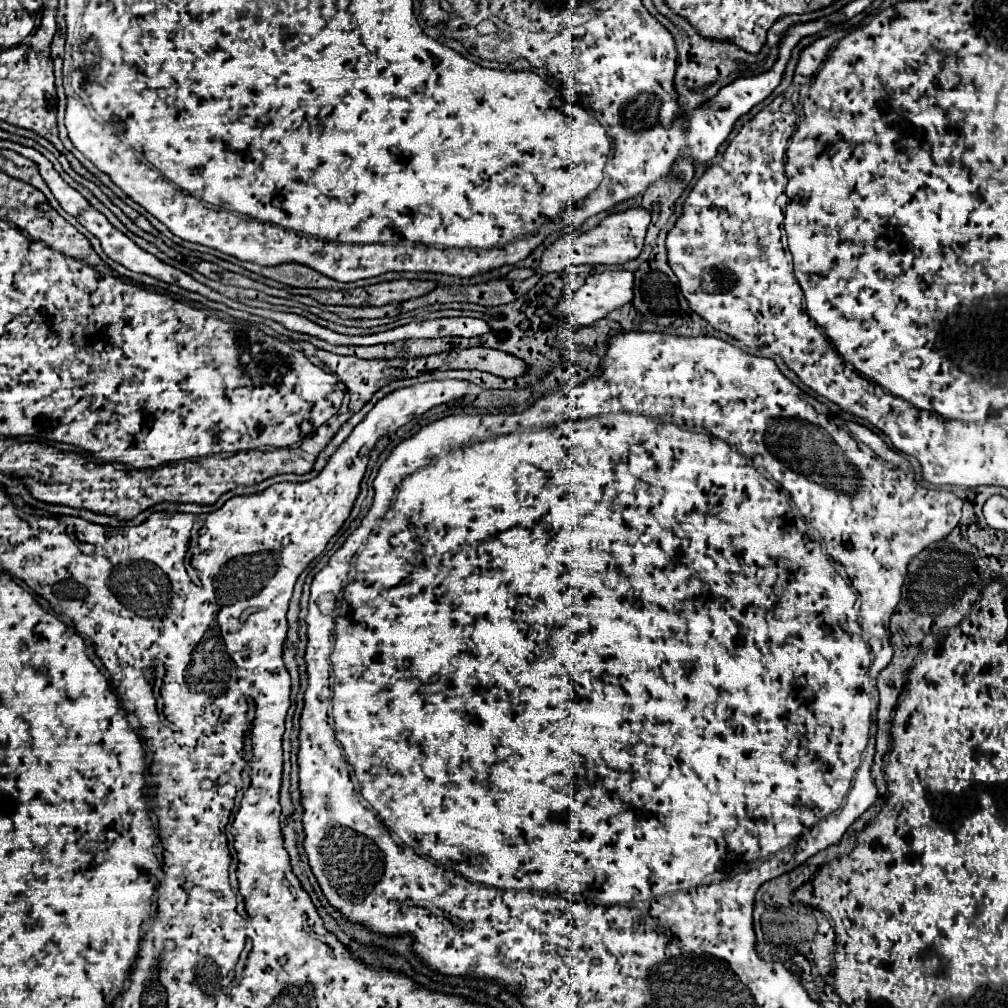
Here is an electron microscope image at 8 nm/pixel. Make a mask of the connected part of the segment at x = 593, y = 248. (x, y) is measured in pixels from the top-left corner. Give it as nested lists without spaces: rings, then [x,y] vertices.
[[[630,208],[624,212],[610,214],[604,220],[600,220],[596,228],[592,228],[580,236],[566,234],[566,236],[558,238],[556,242],[552,242],[542,254],[540,270],[542,272],[560,272],[560,270],[566,270],[568,266],[574,266],[574,264],[576,266],[578,264],[610,266],[610,264],[624,264],[628,260],[634,260],[642,252],[648,224],[650,224],[650,212],[646,208]]]

